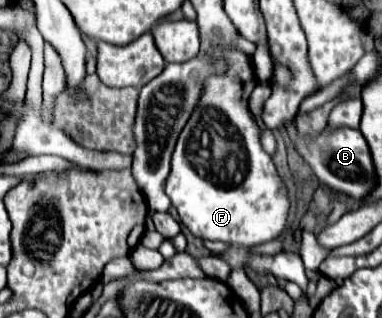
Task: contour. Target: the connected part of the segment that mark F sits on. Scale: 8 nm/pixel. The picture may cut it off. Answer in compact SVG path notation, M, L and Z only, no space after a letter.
M220 46L220 52L222 52L220 58L226 62L226 70L220 74L212 74L202 82L202 94L198 98L198 104L190 120L186 122L184 130L180 132L176 150L172 154L172 170L166 180L166 194L172 200L172 206L178 210L182 224L194 236L230 244L230 250L222 252L220 256L232 268L248 264L258 272L266 270L266 272L272 272L276 278L296 282L306 292L309 279L306 278L302 258L298 254L278 252L274 256L258 256L248 250L254 244L264 244L276 238L284 230L290 202L288 202L286 188L272 164L272 158L264 154L264 148L260 144L260 128L248 108L248 98L256 86L252 58L236 46Z

